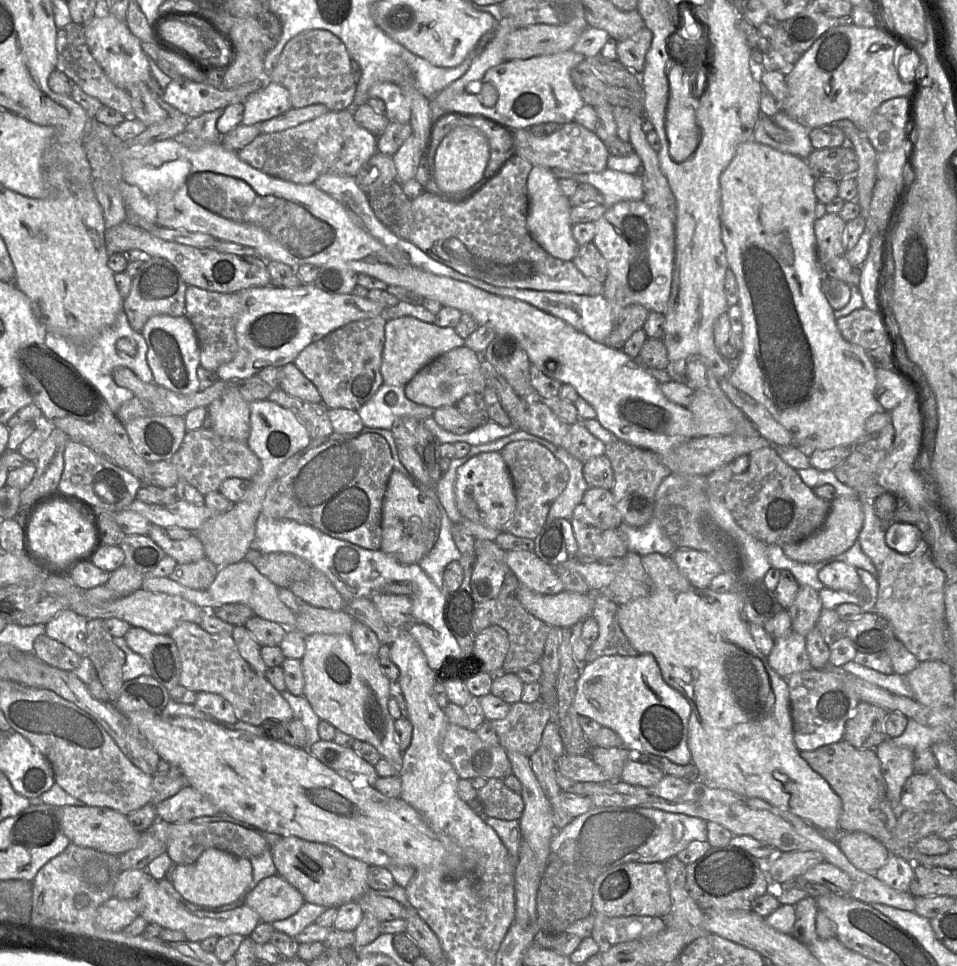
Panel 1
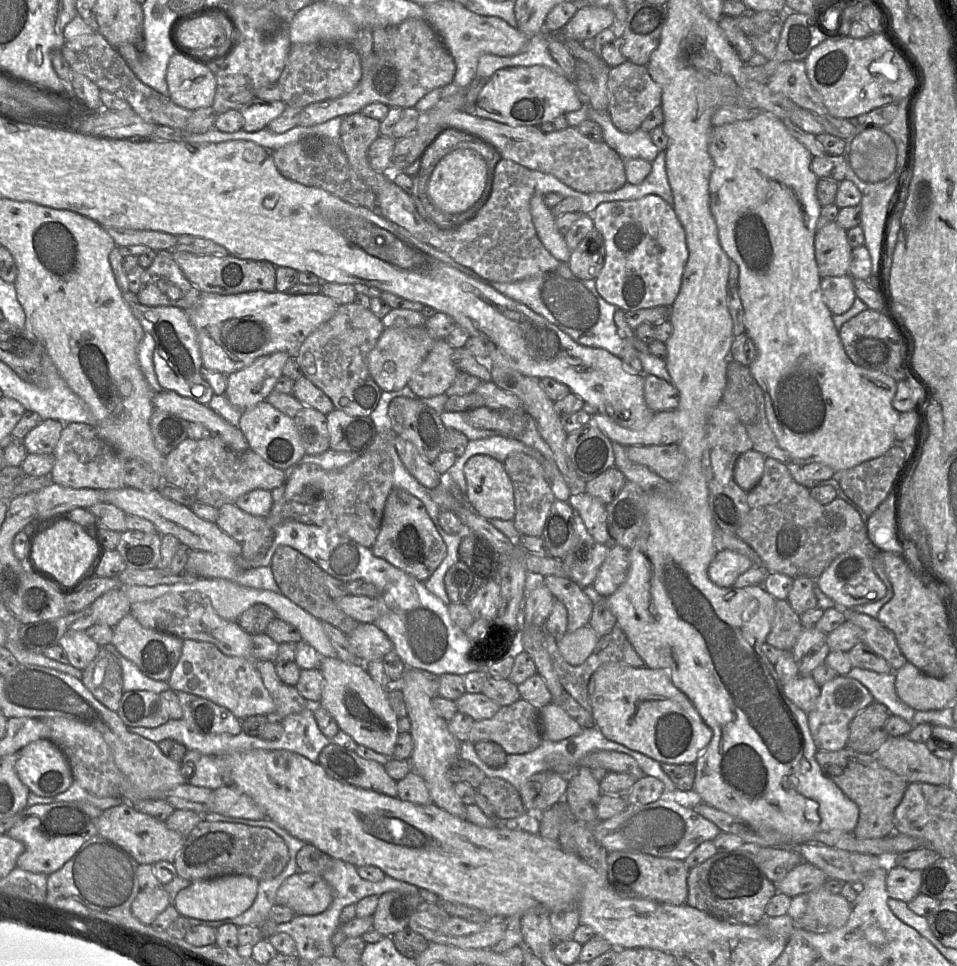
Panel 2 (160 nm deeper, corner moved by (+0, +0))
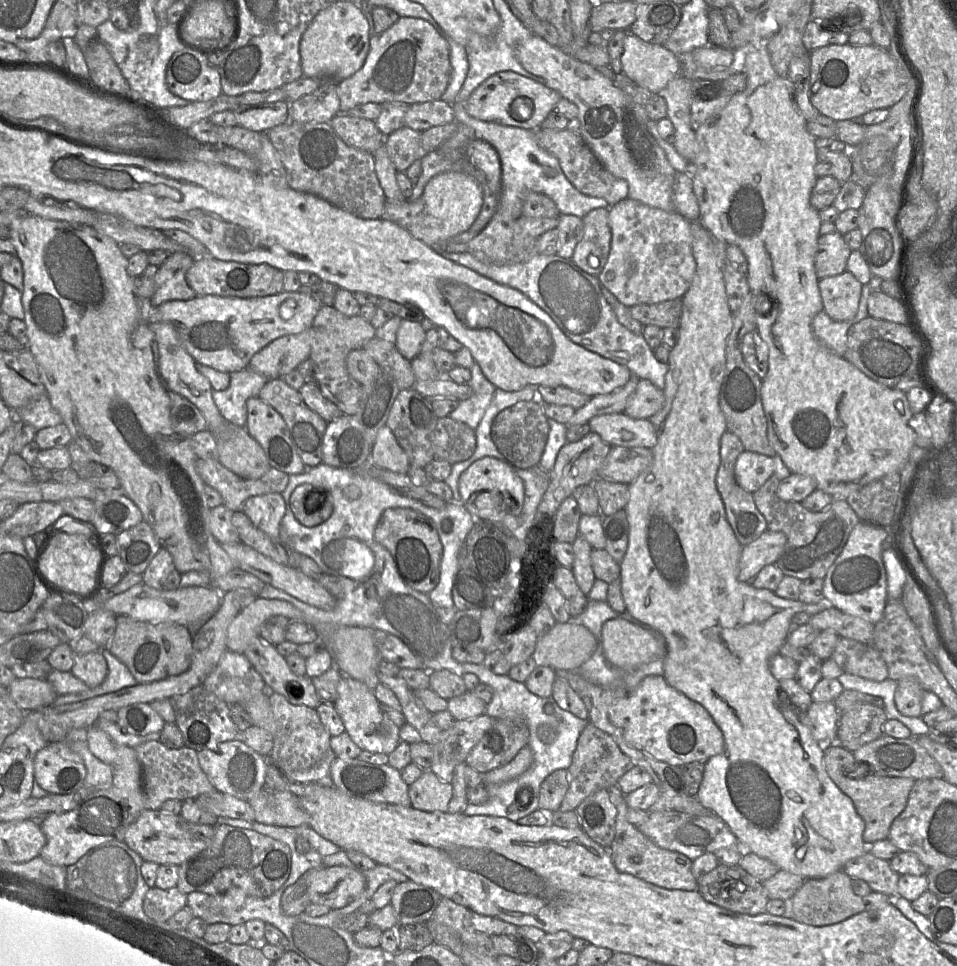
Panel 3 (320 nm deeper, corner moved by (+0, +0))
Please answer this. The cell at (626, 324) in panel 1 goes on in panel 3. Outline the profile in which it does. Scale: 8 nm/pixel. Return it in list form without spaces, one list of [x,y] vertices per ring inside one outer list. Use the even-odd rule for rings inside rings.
[[[676,298],[654,304],[638,304],[630,307],[631,316],[642,325],[677,329],[682,312],[682,299]]]

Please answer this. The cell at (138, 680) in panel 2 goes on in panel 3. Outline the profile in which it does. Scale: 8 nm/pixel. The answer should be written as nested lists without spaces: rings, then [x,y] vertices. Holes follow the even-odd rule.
[[[100,648],[100,653],[107,662],[107,675],[103,682],[95,687],[87,686],[86,689],[74,693],[58,695],[52,704],[53,707],[77,703],[96,696],[116,692],[125,687],[135,686],[139,682],[134,678],[128,668],[106,648]]]

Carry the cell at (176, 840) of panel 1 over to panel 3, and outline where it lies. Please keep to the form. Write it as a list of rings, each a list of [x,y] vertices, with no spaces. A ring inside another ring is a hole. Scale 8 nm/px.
[[[217,824],[209,845],[178,866],[176,887],[184,894],[204,892],[208,895],[238,887],[248,896],[266,898],[285,883],[290,870],[291,853],[285,843],[253,830]]]

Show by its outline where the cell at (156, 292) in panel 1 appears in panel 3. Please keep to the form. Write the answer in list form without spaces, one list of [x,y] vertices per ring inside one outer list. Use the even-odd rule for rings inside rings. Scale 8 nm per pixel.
[[[187,252],[169,254],[155,275],[155,292],[150,298],[153,308],[171,300],[190,300],[197,296],[186,281],[186,272],[194,261]]]

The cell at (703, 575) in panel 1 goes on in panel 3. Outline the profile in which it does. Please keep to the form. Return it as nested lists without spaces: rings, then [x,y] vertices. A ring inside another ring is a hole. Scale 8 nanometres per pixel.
[[[766,531],[752,543],[743,546],[738,580],[750,582],[762,568],[775,564],[787,543],[783,532]]]

